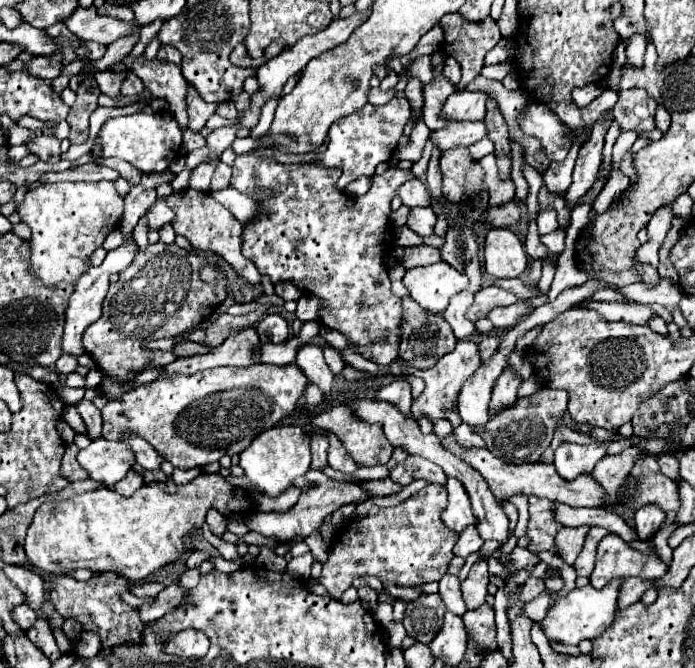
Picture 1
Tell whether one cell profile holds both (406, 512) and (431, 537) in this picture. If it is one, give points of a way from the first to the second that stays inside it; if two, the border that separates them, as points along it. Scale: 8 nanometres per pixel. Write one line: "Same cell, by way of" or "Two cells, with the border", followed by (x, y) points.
Same cell, by way of (423, 521)

